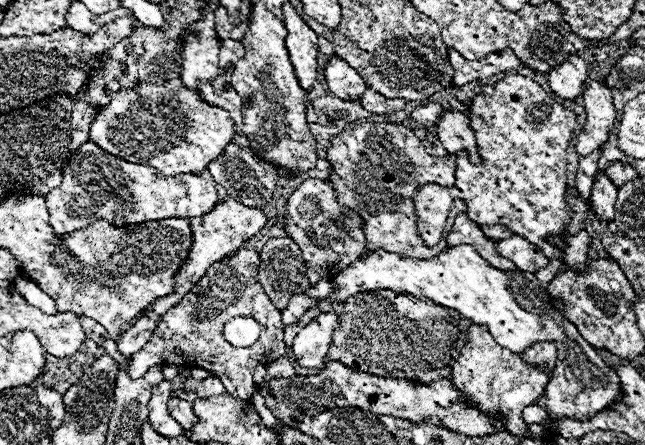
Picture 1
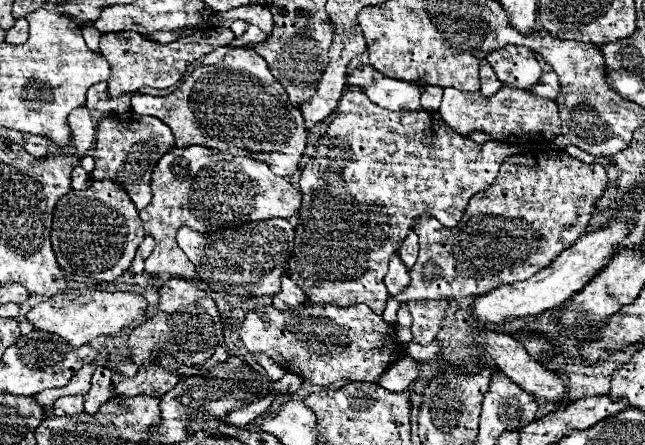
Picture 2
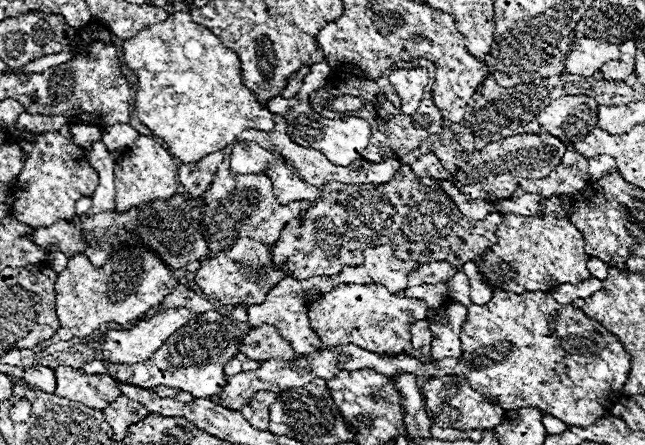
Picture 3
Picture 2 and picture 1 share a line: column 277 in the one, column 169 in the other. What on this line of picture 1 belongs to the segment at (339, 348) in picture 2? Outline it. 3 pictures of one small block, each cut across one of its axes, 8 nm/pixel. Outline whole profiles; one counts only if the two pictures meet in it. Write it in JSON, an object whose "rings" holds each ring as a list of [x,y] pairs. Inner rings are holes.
{"rings":[[[240,248],[234,256],[212,264],[206,276],[202,276],[202,280],[194,284],[194,288],[160,318],[160,324],[152,332],[146,348],[130,356],[130,376],[144,376],[148,368],[164,366],[170,362],[182,368],[206,368],[218,374],[218,378],[226,384],[230,396],[250,400],[256,392],[252,382],[254,368],[258,364],[268,366],[270,362],[286,356],[280,310],[274,308],[260,282],[256,280],[258,264],[260,254],[246,248]],[[234,316],[252,316],[260,322],[260,326],[264,326],[254,348],[234,348],[224,340],[224,324]]]}

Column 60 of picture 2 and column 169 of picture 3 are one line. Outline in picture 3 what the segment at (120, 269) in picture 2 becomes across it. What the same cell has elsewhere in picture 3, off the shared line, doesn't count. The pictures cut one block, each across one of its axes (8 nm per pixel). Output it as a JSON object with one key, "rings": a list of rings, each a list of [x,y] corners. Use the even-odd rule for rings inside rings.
{"rings":[[[176,194],[170,200],[158,200],[150,204],[142,204],[138,208],[130,208],[126,212],[100,212],[90,218],[78,220],[58,220],[50,228],[34,228],[30,230],[30,238],[44,252],[66,252],[66,256],[86,254],[90,264],[102,268],[112,252],[116,252],[124,242],[132,242],[134,246],[150,248],[158,252],[158,258],[172,270],[186,268],[192,262],[200,262],[208,258],[210,250],[200,230],[200,220],[204,212],[202,198],[190,198]]]}

